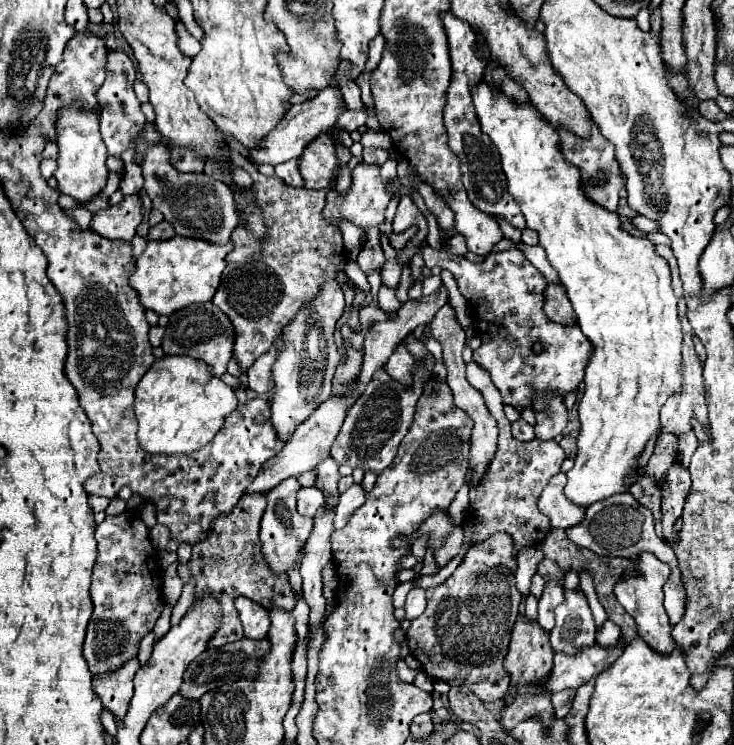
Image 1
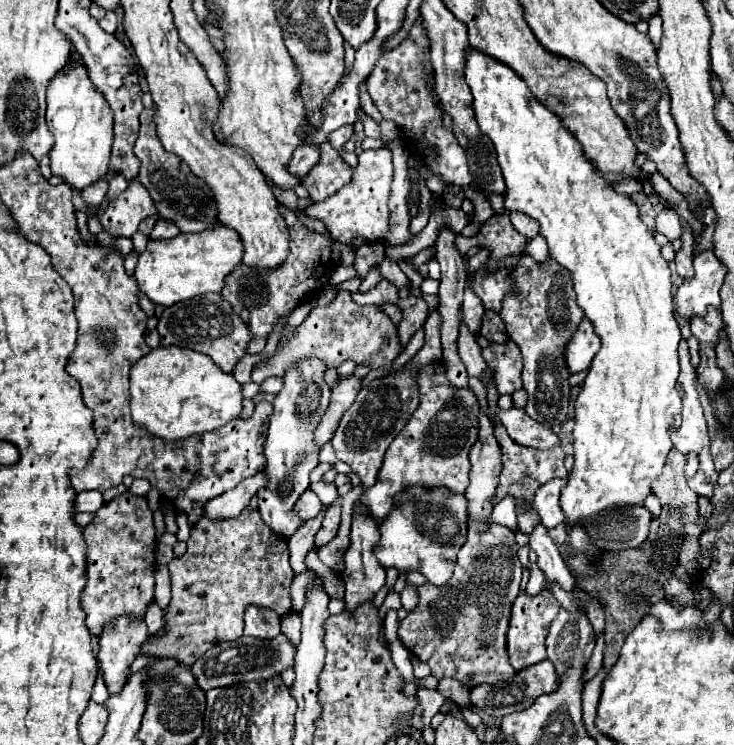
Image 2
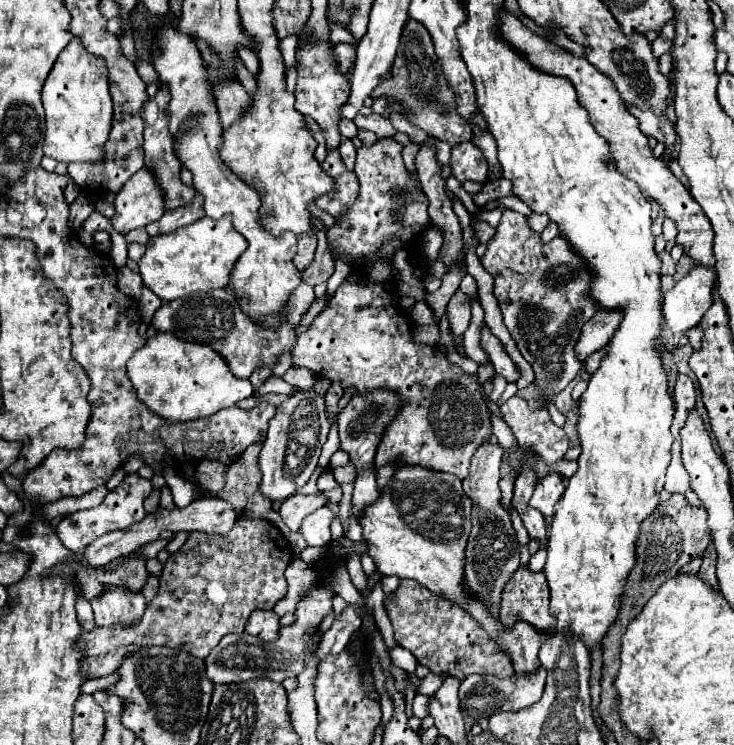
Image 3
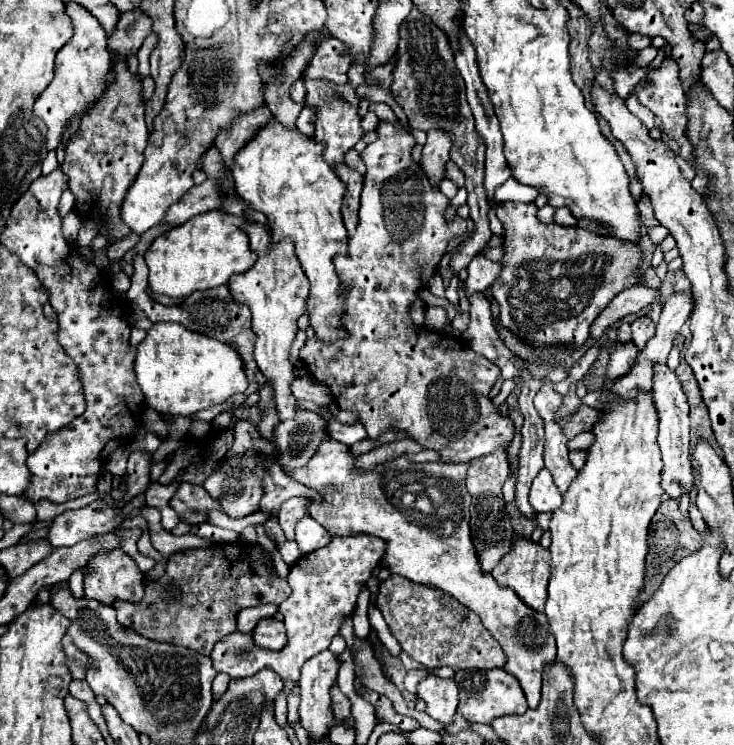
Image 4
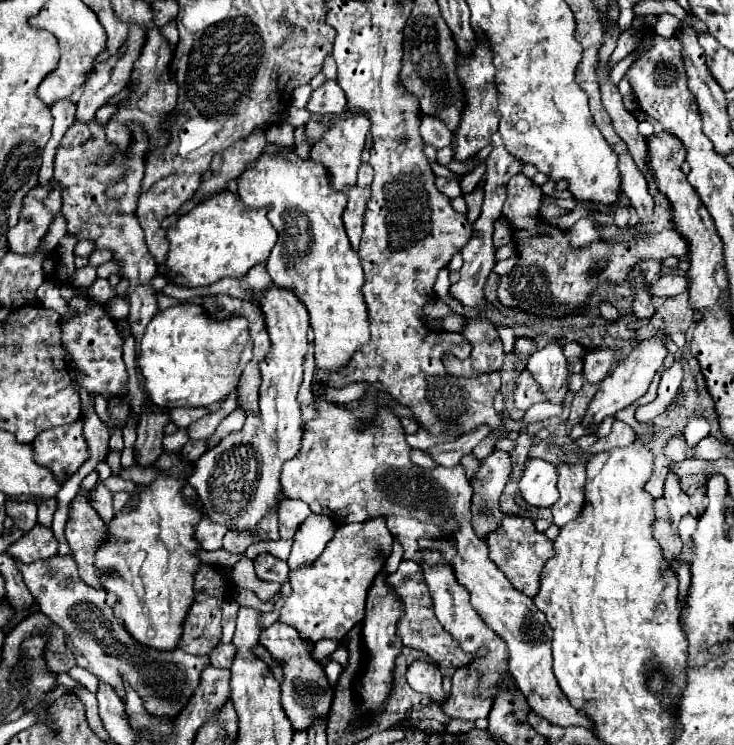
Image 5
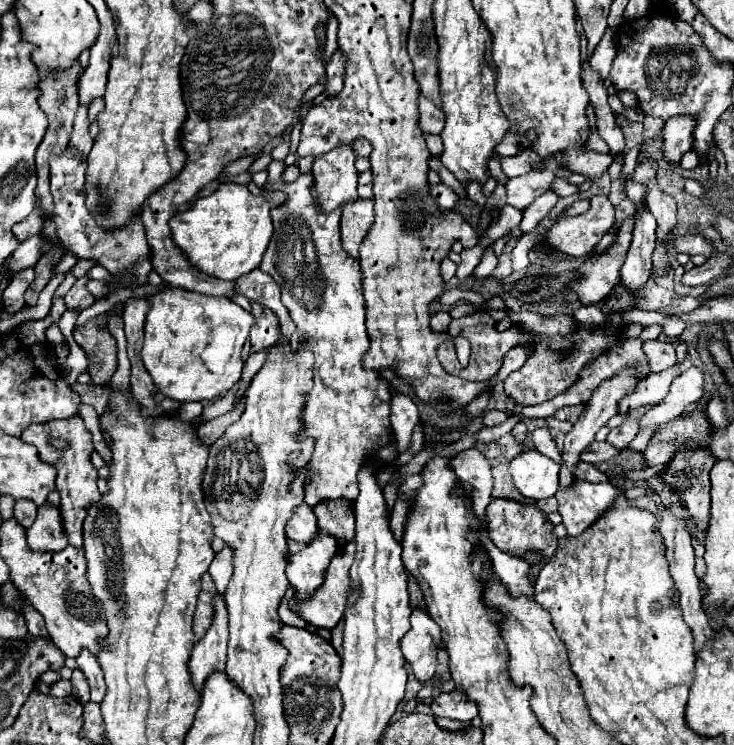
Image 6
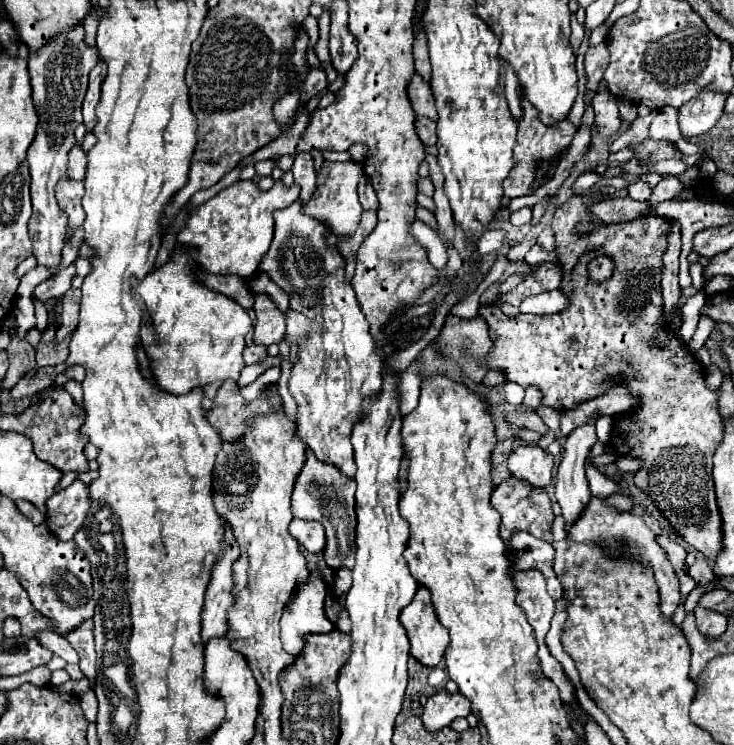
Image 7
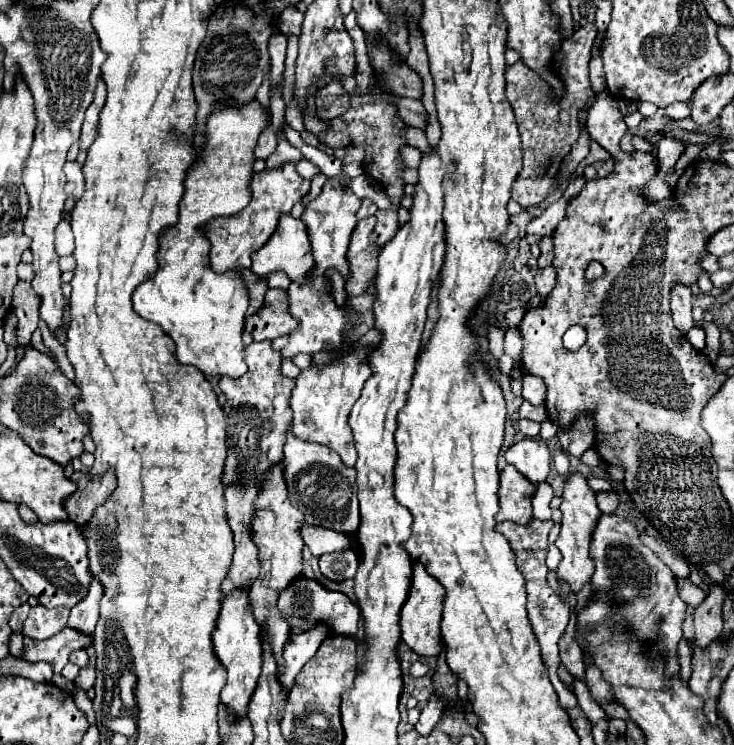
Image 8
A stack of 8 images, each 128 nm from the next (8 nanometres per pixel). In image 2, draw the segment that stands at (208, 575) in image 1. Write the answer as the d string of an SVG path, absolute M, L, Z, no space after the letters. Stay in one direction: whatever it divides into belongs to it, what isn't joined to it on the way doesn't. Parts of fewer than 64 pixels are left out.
M256 496L234 520L198 520L188 538L188 550L170 564L172 600L164 612L162 634L152 634L140 646L140 654L170 656L186 666L220 642L242 636L244 610L252 604L284 616L290 612L292 566L288 562L288 542L276 538L260 518Z

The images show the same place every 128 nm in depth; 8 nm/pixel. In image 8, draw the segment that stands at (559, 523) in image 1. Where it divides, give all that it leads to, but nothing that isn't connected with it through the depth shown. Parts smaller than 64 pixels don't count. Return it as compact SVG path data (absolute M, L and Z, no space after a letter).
M522 438L504 452L504 458L534 484L550 472L550 450L542 438Z

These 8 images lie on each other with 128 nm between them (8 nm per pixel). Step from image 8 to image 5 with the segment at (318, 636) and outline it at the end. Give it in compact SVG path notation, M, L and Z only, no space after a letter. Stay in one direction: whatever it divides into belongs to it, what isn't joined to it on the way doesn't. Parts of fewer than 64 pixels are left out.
M312 514L312 518L308 518L304 526L300 526L300 530L296 532L294 546L288 556L290 570L298 570L302 566L314 564L322 554L322 550L326 548L326 544L332 540L334 532L336 532L336 524L332 518Z

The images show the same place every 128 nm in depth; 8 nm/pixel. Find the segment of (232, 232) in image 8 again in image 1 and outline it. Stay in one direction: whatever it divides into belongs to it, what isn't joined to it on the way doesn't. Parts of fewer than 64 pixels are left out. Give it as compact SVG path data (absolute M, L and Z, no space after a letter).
M174 236L170 240L148 240L146 250L136 260L136 272L130 276L130 286L140 294L142 306L158 314L172 314L188 304L212 300L220 286L222 270L226 268L226 254L232 248L232 240L224 246L184 236Z

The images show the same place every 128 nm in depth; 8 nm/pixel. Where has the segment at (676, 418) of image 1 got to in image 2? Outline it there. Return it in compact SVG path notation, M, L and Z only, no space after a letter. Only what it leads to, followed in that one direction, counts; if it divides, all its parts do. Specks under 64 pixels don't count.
M680 340L678 346L680 354L680 384L684 386L684 400L682 400L682 424L680 428L672 430L672 442L674 448L680 452L694 452L698 456L698 468L704 472L706 482L716 484L718 472L714 468L712 456L710 456L710 438L708 438L708 426L706 418L698 400L696 384L694 384L694 368L690 364L688 346L686 340Z

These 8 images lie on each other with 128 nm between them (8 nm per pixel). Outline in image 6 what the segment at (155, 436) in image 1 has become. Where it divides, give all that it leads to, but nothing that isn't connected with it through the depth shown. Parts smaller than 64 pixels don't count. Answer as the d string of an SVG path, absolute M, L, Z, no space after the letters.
M164 286L160 292L146 296L146 300L150 304L150 310L146 314L146 326L144 326L142 362L162 394L178 402L192 402L192 400L202 402L220 396L240 380L244 366L240 352L254 324L250 312L246 312L228 298L202 296L176 286Z

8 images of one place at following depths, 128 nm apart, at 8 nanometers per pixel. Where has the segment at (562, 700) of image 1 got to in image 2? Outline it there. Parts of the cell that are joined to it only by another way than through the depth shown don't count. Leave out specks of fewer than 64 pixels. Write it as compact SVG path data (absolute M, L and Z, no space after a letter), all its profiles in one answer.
M602 633L600 636L597 636L592 656L590 660L588 660L588 664L586 664L586 672L584 672L584 676L582 676L582 682L586 683L600 671L603 664L604 644L604 633Z

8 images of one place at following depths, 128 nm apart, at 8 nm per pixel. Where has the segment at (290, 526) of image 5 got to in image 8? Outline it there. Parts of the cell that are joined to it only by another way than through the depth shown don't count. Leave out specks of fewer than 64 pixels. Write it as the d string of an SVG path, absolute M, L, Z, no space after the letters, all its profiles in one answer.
M302 526L302 538L304 544L310 548L314 556L332 554L332 552L344 552L344 550L356 550L360 552L358 536L356 534L344 534L338 530L330 530L324 526Z

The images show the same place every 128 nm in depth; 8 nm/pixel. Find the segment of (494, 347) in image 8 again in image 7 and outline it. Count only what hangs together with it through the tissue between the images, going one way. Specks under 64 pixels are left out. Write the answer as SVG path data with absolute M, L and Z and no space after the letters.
M449 315L435 346L442 354L461 360L462 374L481 383L489 370L479 364L493 346L488 330L487 323L479 315L469 320Z

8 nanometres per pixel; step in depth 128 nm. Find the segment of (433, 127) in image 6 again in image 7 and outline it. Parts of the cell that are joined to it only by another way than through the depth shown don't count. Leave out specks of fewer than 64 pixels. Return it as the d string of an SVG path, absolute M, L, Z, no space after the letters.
M414 74L410 80L408 98L416 114L436 120L436 106L434 106L434 98L430 92L430 84L420 74Z

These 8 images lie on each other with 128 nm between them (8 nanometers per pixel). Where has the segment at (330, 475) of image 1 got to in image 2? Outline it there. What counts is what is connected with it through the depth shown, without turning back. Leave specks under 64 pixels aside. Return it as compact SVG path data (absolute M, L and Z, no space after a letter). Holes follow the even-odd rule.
M322 480L316 482L316 484L312 484L310 488L318 494L318 498L324 502L324 506L330 506L330 504L334 502L334 498L338 496L338 494L336 494L336 486L334 486L334 484L326 484L326 482L322 482ZM324 514L312 518L312 520L306 520L306 522L294 532L294 536L288 540L288 546L290 546L290 566L292 566L294 574L306 570L304 556L306 556L306 552L308 552L310 548L314 548L312 538L314 538L316 528L320 528L320 518L322 518L322 516L324 516Z

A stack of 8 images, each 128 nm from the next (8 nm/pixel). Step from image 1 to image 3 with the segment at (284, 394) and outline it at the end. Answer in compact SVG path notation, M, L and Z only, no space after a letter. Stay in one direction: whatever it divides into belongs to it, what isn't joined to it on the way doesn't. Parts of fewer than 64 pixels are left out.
M300 388L292 398L282 402L270 422L264 448L260 452L260 492L270 500L280 500L302 488L318 464L328 428L330 422L324 414L324 396L316 394L314 390Z

